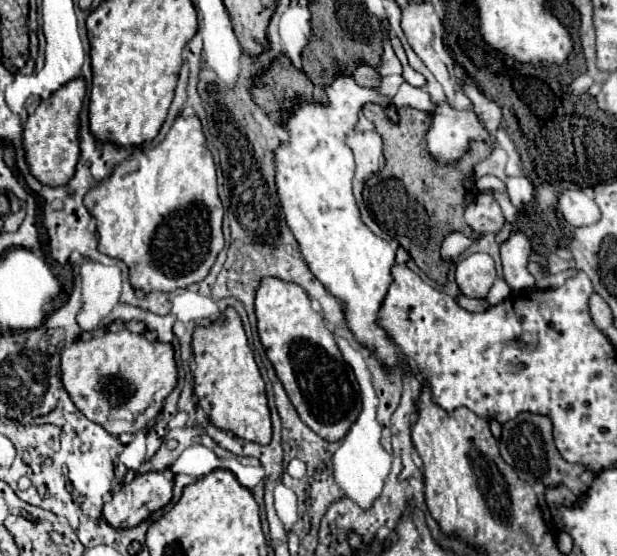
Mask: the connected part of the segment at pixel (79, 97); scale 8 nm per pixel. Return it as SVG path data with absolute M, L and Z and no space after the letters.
M73 78L57 92L53 92L49 100L41 102L25 122L23 144L27 162L35 178L47 186L65 186L75 174L75 166L79 162L79 112L85 98L85 86L87 84L83 78Z

